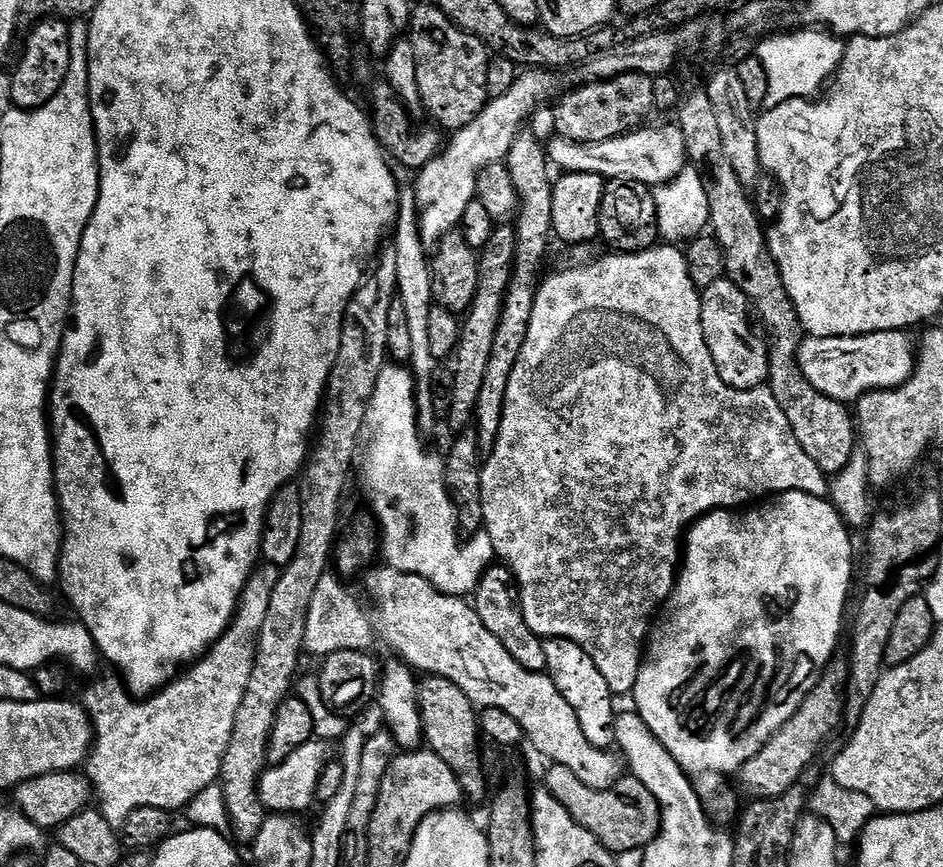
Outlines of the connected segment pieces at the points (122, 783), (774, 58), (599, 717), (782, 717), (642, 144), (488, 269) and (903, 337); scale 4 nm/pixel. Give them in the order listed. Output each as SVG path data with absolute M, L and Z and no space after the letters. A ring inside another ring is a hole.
M257 563L240 596L240 606L231 624L206 655L189 667L193 668L181 680L169 680L163 688L147 698L133 696L120 678L100 680L85 690L82 703L92 719L94 733L92 751L86 761L86 775L98 797L98 810L112 828L123 829L126 818L130 818L132 811L142 806L158 806L169 814L175 813L175 808L187 809L195 796L219 781L226 746L230 746L230 734L234 734L234 718L238 718L238 706L242 706L244 687L252 673L253 657L240 656L240 643L251 645L259 637L266 610L270 610L270 594L280 573L281 569L274 564ZM231 672L236 684L228 684L224 688L224 679Z
M808 26L800 31L804 32L792 32L789 36L772 36L769 40L760 40L755 45L755 55L759 56L762 66L766 66L766 74L770 78L770 90L764 99L768 108L787 100L815 97L840 69L846 47L841 37L816 26Z
M549 637L544 642L544 650L547 662L545 675L548 675L567 705L574 710L587 741L596 749L609 751L616 743L616 709L614 710L614 693L606 678L603 678L602 672L594 665L594 660L577 643Z
M781 492L747 510L710 512L687 529L686 543L682 548L684 565L680 568L680 577L674 580L668 601L651 625L646 641L646 659L641 663L638 682L630 696L631 699L636 699L635 711L639 712L648 729L691 779L700 801L704 804L704 810L708 813L708 819L713 822L719 821L720 812L728 808L724 776L735 777L746 766L746 762L750 762L750 758L760 753L762 746L766 746L772 735L788 723L798 706L802 706L806 694L814 690L828 663L837 655L836 643L840 640L840 627L844 624L844 603L848 600L848 587L852 584L851 535L853 533L840 517L840 511L832 505L831 499L811 496L809 492Z
M675 123L668 124L665 128L648 127L641 126L606 142L576 142L560 134L547 141L548 158L564 174L598 174L605 181L633 180L649 186L669 184L681 170L689 167L686 138Z
M512 226L497 227L494 238L479 253L480 277L478 294L474 294L472 307L462 320L460 345L456 347L454 363L456 377L452 380L452 409L448 420L452 423L453 433L459 434L473 423L478 394L482 394L482 378L486 374L486 365L490 363L490 350L494 350L494 334L498 334L498 322L502 318L504 300L508 297L508 288L512 285L512 270L516 267L516 229Z
M904 330L834 338L805 335L796 352L796 361L814 390L826 394L826 398L834 398L839 404L848 404L871 392L902 386L911 378L916 370L918 348L908 335Z

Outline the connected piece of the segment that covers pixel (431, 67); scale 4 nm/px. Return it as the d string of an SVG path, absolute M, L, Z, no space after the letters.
M431 2L411 9L410 39L417 55L418 88L427 115L432 115L437 120L433 121L444 130L470 126L470 122L482 114L490 99L488 45L458 27Z

